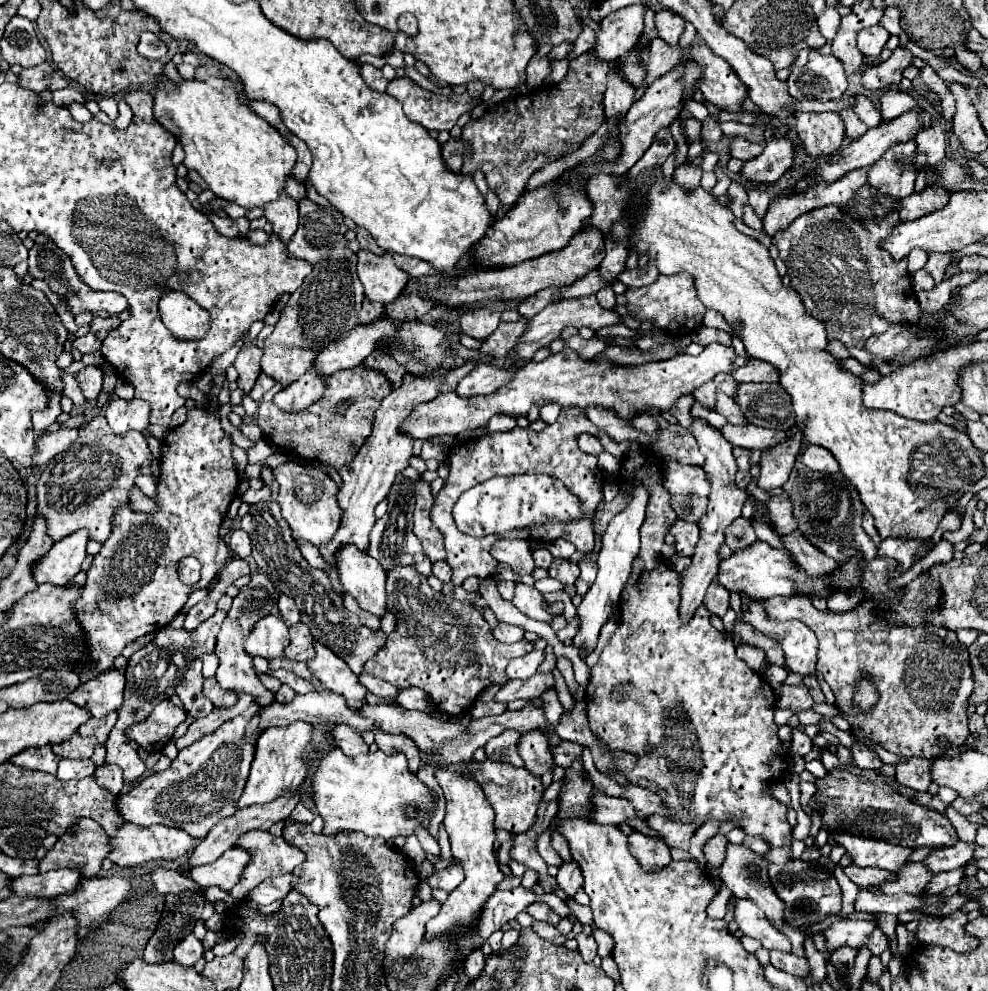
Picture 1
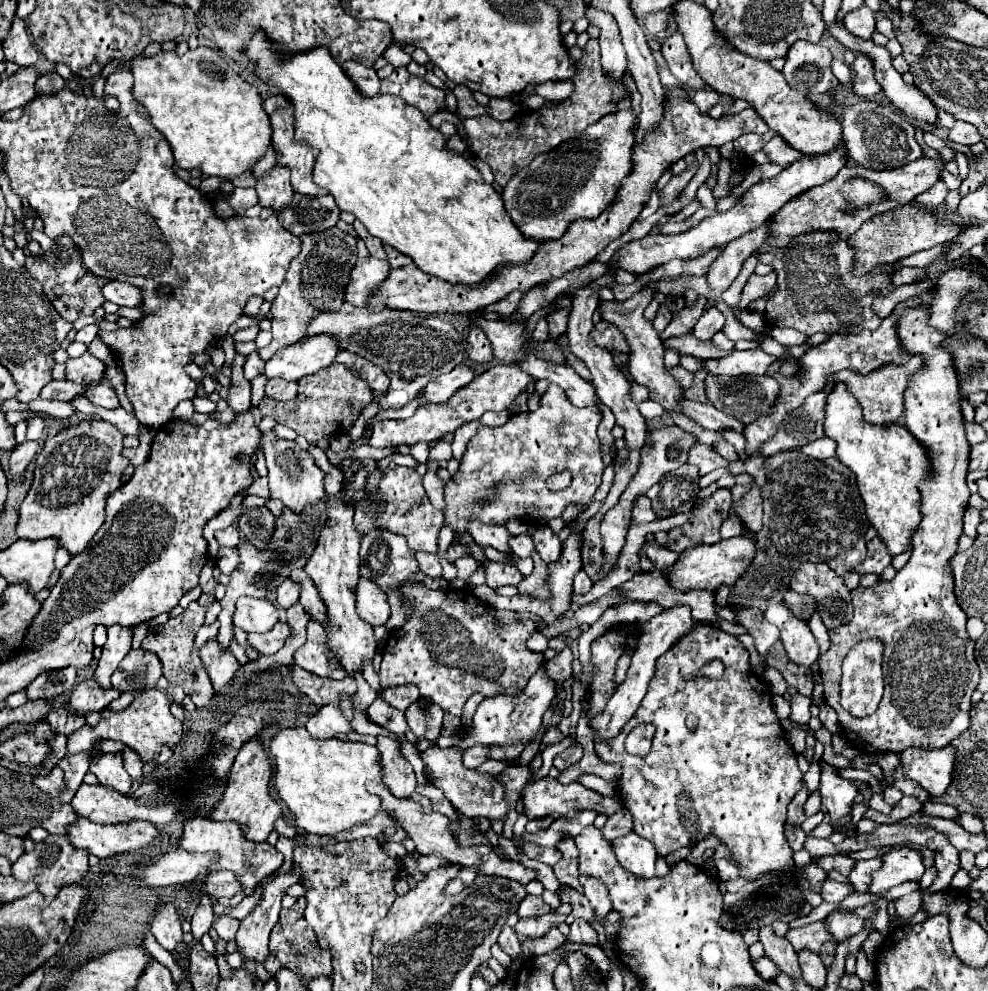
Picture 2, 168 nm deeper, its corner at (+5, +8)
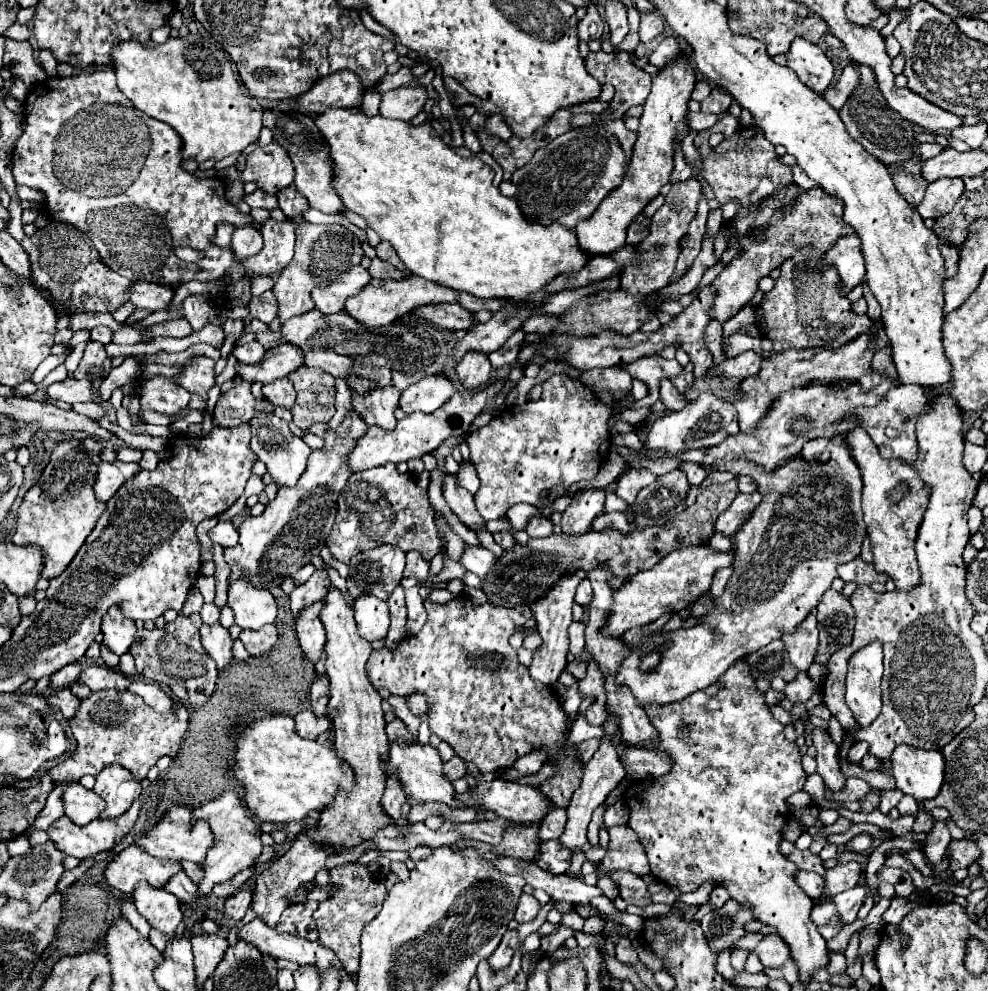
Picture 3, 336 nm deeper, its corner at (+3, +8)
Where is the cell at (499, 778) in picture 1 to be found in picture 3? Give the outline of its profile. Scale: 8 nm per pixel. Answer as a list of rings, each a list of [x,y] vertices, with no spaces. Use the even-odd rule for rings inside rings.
[[[395,740],[391,742],[391,752],[385,762],[385,772],[387,774],[397,774],[403,790],[421,802],[445,802],[453,808],[463,808],[457,800],[457,792],[453,788],[453,782],[447,780],[443,774],[443,760],[439,756],[439,750],[433,748],[431,744],[415,744],[415,742],[405,742],[405,740]]]

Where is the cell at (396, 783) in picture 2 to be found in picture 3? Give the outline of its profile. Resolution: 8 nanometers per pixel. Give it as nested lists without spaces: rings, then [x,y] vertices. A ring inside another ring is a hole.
[[[391,774],[387,780],[387,788],[385,788],[381,804],[385,812],[397,820],[399,826],[407,824],[407,814],[411,810],[411,806],[407,804],[407,798],[409,796],[403,792],[403,788],[399,788],[399,782],[395,780],[395,774]]]

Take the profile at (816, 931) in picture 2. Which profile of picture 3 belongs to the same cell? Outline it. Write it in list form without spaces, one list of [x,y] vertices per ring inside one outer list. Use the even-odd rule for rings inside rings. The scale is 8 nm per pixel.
[[[767,934],[753,952],[761,958],[765,968],[783,966],[791,958],[791,952],[787,952],[787,944],[783,944],[783,940],[779,940],[779,936],[775,934]]]

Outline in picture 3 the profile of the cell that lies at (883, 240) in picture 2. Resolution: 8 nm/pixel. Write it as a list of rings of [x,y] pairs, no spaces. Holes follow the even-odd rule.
[[[859,234],[841,236],[835,246],[825,254],[825,264],[833,266],[839,272],[845,294],[851,292],[851,288],[855,288],[857,284],[861,284],[865,278],[865,262]]]

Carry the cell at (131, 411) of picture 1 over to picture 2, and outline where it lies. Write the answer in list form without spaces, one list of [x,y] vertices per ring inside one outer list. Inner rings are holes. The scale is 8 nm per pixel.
[[[89,384],[83,388],[81,396],[85,396],[87,400],[91,400],[93,404],[97,406],[103,406],[103,408],[117,408],[119,406],[119,398],[115,394],[115,390],[107,384]]]

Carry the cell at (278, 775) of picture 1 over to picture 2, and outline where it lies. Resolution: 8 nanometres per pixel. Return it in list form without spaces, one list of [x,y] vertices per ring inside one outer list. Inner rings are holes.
[[[257,740],[245,742],[245,746],[239,750],[235,764],[229,772],[229,780],[225,786],[225,792],[221,800],[211,808],[209,818],[211,820],[231,820],[241,826],[241,832],[251,842],[265,842],[267,836],[273,830],[273,822],[281,818],[281,806],[269,796],[269,780],[271,780],[271,766],[269,758],[259,746]]]

